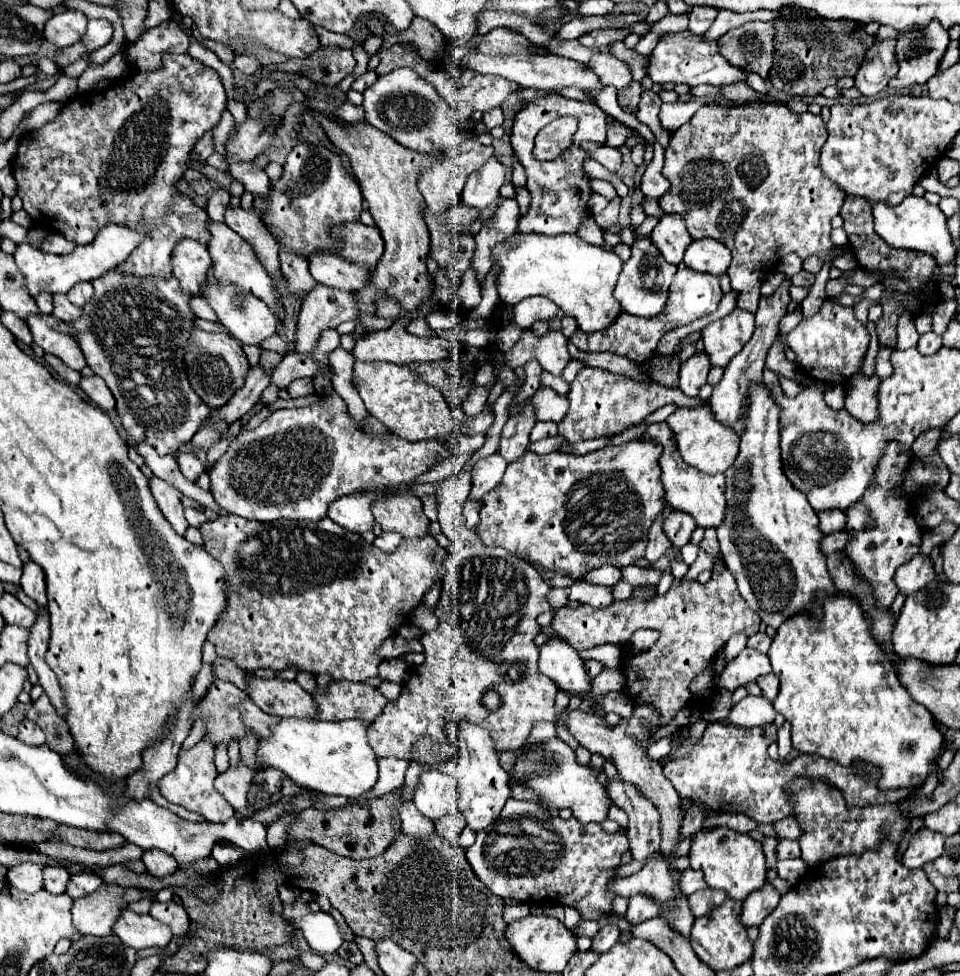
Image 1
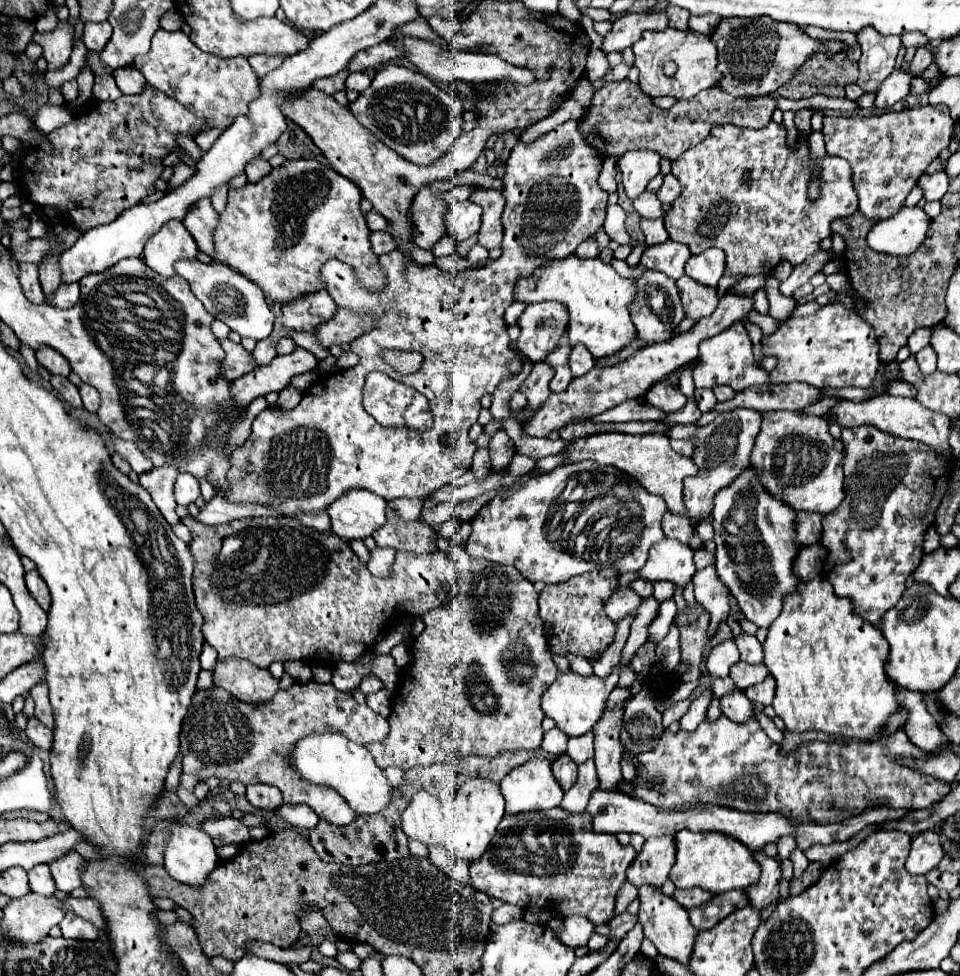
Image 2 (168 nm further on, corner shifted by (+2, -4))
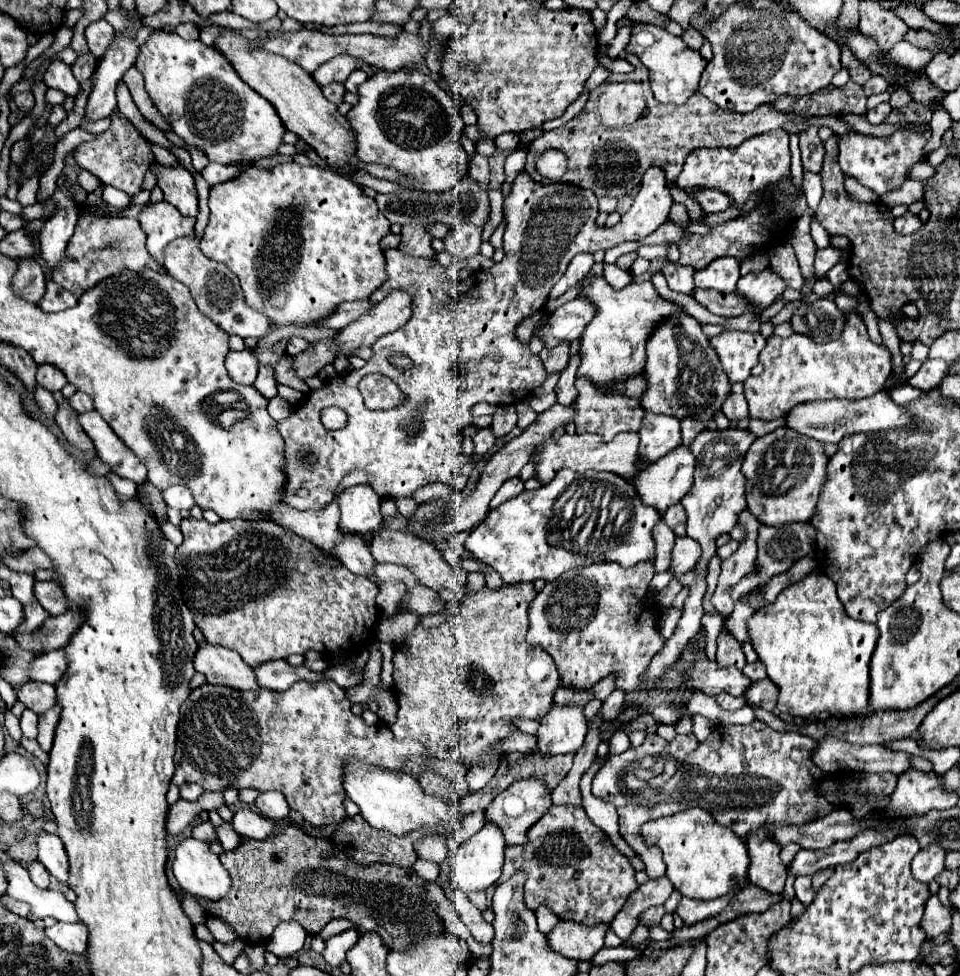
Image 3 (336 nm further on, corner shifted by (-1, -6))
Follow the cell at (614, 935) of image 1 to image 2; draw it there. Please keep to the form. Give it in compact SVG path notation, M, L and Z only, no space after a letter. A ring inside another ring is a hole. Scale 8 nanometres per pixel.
M628 912L614 916L614 918L608 922L608 926L610 926L610 934L608 934L608 938L610 938L610 940L614 940L614 938L620 940L620 938L624 938L624 934L630 932L632 926L634 926L636 922L638 922L638 916L628 914Z

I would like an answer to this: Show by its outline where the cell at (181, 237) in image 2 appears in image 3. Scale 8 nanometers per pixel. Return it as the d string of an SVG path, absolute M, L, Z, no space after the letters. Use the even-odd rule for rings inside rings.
M169 202L149 204L139 214L139 224L143 232L147 234L147 250L149 254L163 264L163 248L179 238L179 236L191 236L195 218L193 216L181 216L177 208Z

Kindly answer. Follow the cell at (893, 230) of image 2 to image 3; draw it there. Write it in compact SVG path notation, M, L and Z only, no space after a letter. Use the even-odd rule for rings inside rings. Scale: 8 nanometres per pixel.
M903 214L901 218L895 218L895 232L897 234L913 234L921 226L919 216L915 214Z

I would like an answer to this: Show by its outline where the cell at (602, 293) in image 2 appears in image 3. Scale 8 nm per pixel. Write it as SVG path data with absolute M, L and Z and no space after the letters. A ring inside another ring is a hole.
M593 278L579 298L587 298L597 306L597 316L581 336L581 366L579 376L585 376L599 388L609 388L617 382L633 378L645 368L645 344L655 326L669 316L681 314L683 308L675 302L663 300L651 282L629 284L623 290L613 290L605 278Z

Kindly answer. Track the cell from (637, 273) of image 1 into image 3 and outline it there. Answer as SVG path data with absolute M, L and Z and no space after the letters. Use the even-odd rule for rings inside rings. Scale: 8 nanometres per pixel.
M689 314L673 316L655 328L653 336L647 342L647 364L645 364L643 376L647 382L647 388L641 396L643 410L653 412L653 414L667 414L667 416L673 416L679 420L683 420L683 418L695 418L699 422L713 420L715 414L721 410L725 398L731 392L729 376L725 376L725 372L723 372L721 362L717 360L717 352L713 352L709 338L701 330L701 324Z

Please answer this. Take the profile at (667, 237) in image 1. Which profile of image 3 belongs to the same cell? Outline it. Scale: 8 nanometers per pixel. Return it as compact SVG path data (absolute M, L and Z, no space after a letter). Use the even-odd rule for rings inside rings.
M665 262L663 264L663 276L667 278L667 284L673 292L683 292L693 296L695 284L693 284L693 268L681 266L677 262Z

